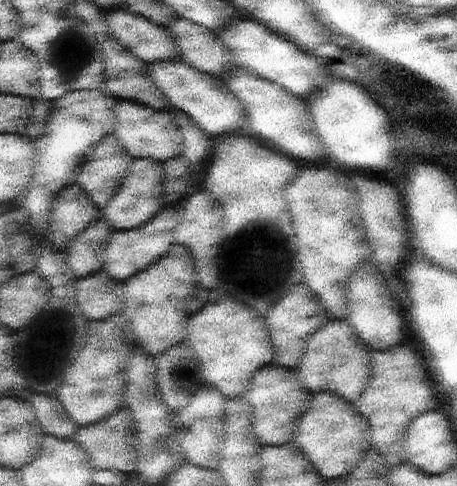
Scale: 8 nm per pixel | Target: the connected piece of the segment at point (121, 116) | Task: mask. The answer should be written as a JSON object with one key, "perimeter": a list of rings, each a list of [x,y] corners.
{"perimeter":[[[120,99],[117,107],[116,134],[120,144],[132,157],[148,157],[166,162],[182,155],[185,149],[182,145],[182,134],[173,116],[168,111],[156,110],[152,106],[142,105],[141,102]]]}

